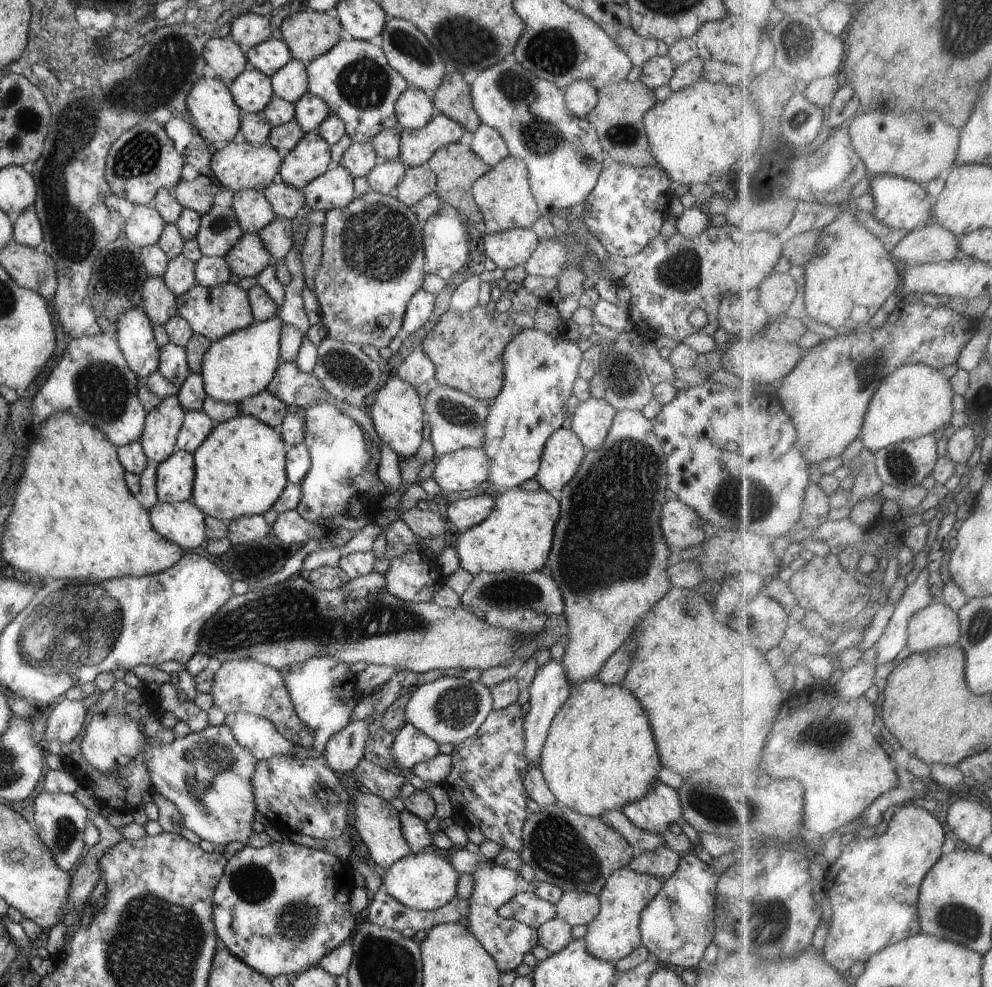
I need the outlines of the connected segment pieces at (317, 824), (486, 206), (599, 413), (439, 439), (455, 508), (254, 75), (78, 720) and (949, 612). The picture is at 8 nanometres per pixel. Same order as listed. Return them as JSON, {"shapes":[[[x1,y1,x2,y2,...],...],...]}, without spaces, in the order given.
{"shapes":[[[276,755,256,764,252,776,254,802,260,814,281,834,306,834,318,840,336,840,344,834,353,791,326,764,325,758,294,758]],[[508,154,498,164,494,164,472,185,474,196,480,212,482,212,487,233,502,232,514,228,530,229,540,218,538,206,528,182,528,169,524,160]],[[590,397,572,411,571,429,587,450,596,450,604,440,617,410,605,399]],[[432,384,430,393,423,401,425,414,429,417,430,438,434,446,435,457,463,448,482,449,484,422,490,414,488,402,441,384]],[[478,494,478,496,456,500,449,505,446,518,463,532,486,520,492,514,494,506,496,506,495,498,488,494]],[[248,67,231,81,231,94,238,108,245,113,260,113,275,96,271,77]],[[64,699,60,704,53,705,47,718,44,731,44,743,58,740,60,744,72,742,84,728,86,708,81,701]],[[934,602,912,618,909,632,912,653,958,645,962,636,962,619,948,603]]]}

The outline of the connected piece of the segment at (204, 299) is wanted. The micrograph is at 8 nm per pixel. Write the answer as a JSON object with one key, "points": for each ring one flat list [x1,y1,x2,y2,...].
{"points":[[230,281,226,284,218,284,214,288,206,288,196,284,186,294,177,296,177,314,187,320,193,334,206,336,211,342,224,338,230,332,248,328,255,321,247,291,238,283,231,283]]}

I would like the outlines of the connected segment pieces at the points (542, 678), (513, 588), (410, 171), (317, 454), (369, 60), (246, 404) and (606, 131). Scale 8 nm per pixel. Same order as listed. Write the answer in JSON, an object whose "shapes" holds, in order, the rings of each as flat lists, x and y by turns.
{"shapes":[[[552,659,548,664,544,664,534,677,534,682,529,686,529,700,530,708,524,718,524,734,525,734,525,747,524,756,526,756,527,764,530,766,538,766,540,764,540,756,548,730,552,724,554,716,558,710,562,708,562,704,566,702,571,693,570,682,566,676,563,664,558,664,556,660]],[[541,571,516,574,516,572,501,572,500,574,488,574,480,572,473,575,473,580,461,597,461,604,477,611,484,617,486,610,498,608,499,610,514,610,514,608,529,607,538,614,563,615,564,599,556,581]],[[428,163,410,166,396,185,396,198,411,208,424,196,435,194,436,181,436,174,428,168]],[[314,402,304,409,304,432,303,443,309,450,311,464,299,484,301,496,295,509,306,522,324,527,325,520,348,515,350,500,359,495,352,482,372,458,364,442,362,427,332,402]],[[342,39,334,48,315,58,306,70,307,90,320,96,331,112,344,122,345,132,352,142,371,141,378,133,398,124,395,102,410,84,388,64,380,46,366,40]],[[268,390,244,399,238,408,241,414,254,416,260,422,264,422,274,429,280,428,288,414,287,404]],[[627,78,598,89,598,104,585,116,585,119,596,129,600,144,609,155,610,161,640,168,658,165,650,152,643,125,644,114,652,110,658,102,654,91,644,86,639,79,629,81]]]}

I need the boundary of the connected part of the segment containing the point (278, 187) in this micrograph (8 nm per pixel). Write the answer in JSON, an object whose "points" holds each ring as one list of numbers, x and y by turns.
{"points":[[272,181,272,184,267,186,263,192,268,202,272,204,276,217,288,220,294,220,306,202,303,190,295,189,292,185,282,182]]}

